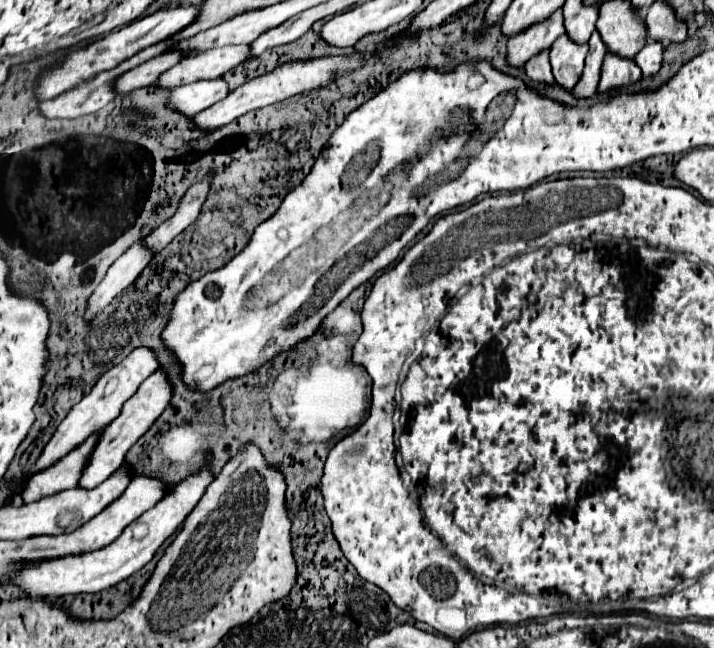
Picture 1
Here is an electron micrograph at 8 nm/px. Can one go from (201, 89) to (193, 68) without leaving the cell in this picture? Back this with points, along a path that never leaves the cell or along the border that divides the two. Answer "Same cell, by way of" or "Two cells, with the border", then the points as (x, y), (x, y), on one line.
Two cells, with the border (172, 89), (186, 84), (191, 84), (196, 80), (213, 80), (216, 78), (224, 77)

